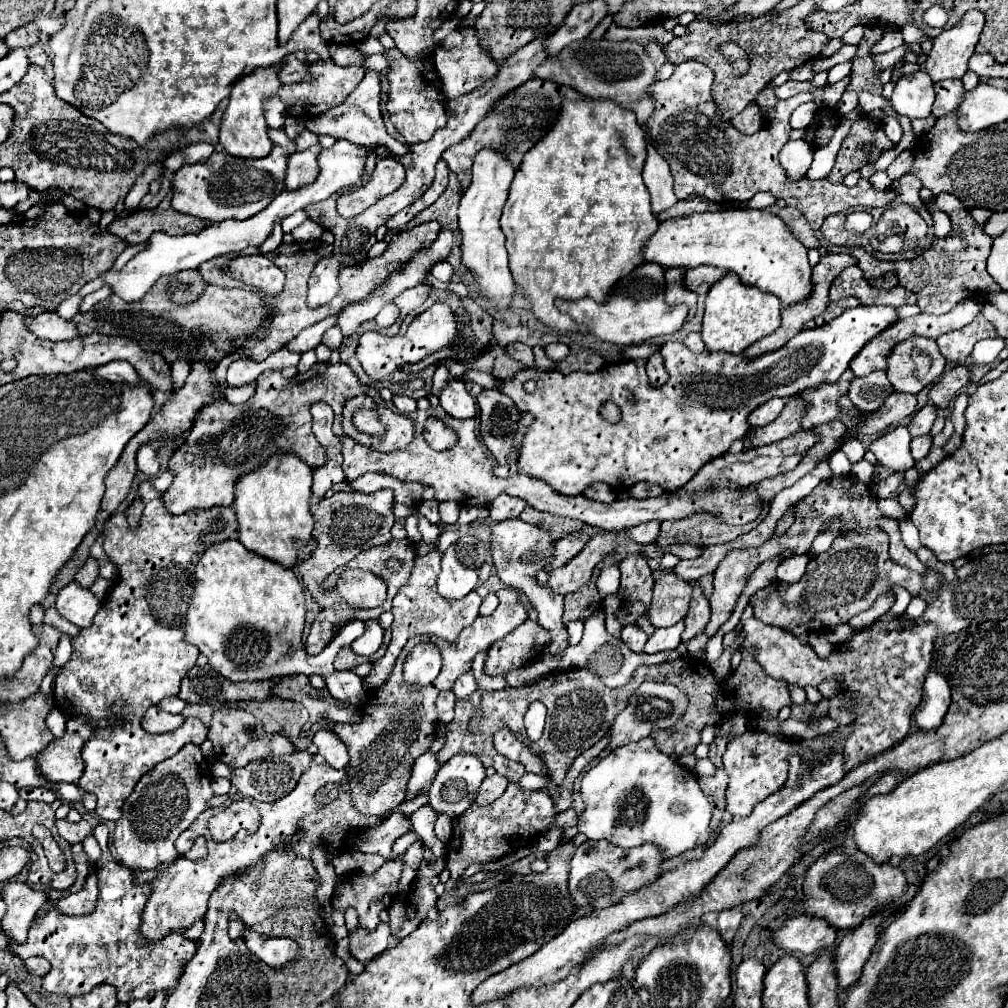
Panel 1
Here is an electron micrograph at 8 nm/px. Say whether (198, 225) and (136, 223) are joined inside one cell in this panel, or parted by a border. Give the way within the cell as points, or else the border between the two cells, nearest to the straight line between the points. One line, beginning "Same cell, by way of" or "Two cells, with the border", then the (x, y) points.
Same cell, by way of (139, 220)

